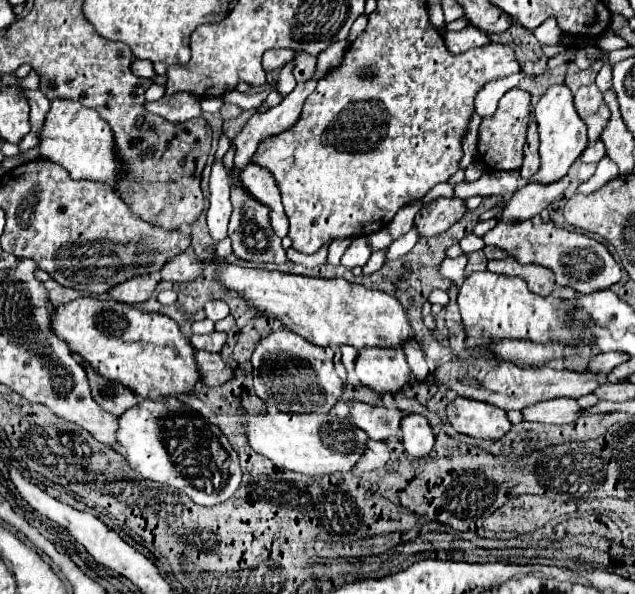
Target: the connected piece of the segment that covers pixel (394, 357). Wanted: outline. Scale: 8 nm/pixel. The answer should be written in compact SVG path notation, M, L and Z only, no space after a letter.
M362 348L356 360L356 374L360 384L380 398L400 392L412 380L404 352L386 348Z

